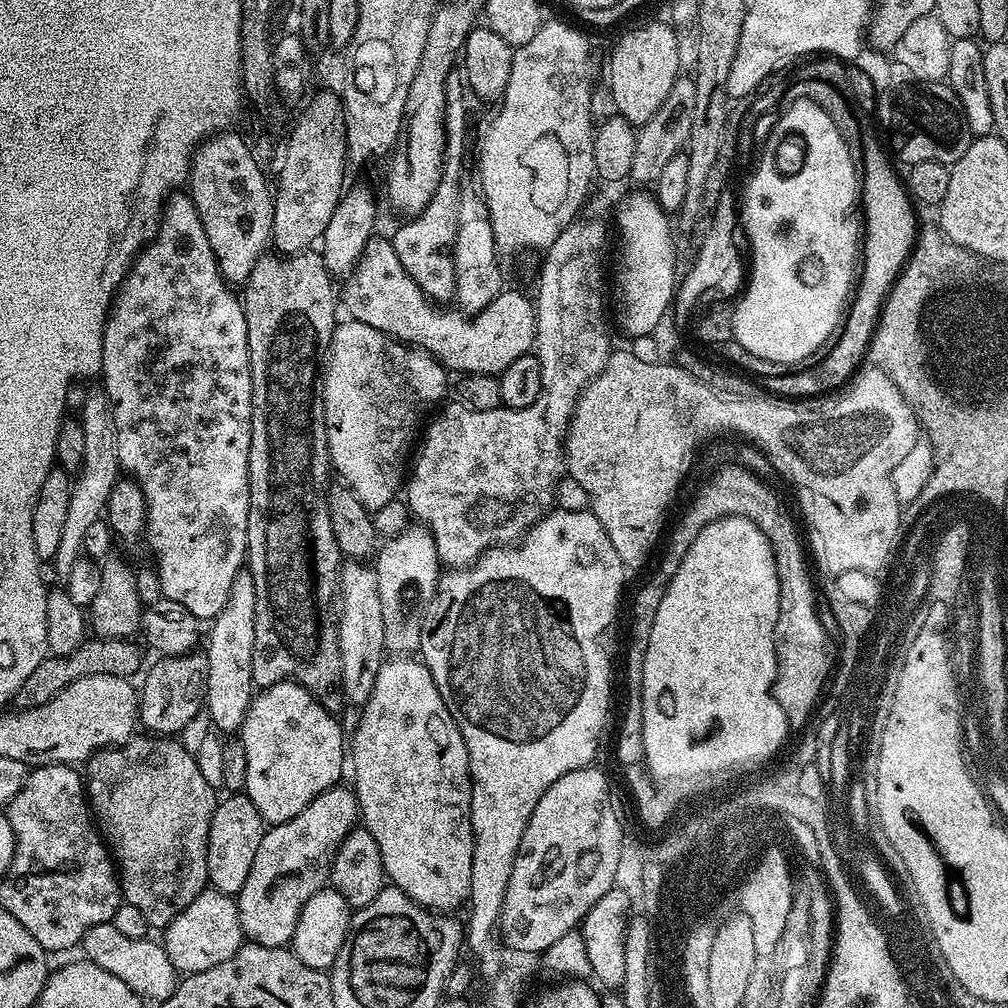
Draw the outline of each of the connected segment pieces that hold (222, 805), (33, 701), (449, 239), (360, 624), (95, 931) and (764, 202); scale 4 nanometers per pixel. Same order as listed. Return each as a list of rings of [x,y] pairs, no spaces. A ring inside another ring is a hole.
[[[228,794],[217,803],[210,818],[208,835],[208,882],[211,887],[235,897],[242,890],[243,883],[254,863],[258,842],[262,842],[266,831],[264,819],[258,814],[254,802],[247,794]]]
[[[105,636],[86,638],[72,653],[65,656],[53,654],[45,656],[42,662],[38,662],[38,666],[34,666],[30,678],[26,678],[26,682],[22,682],[22,686],[18,686],[14,701],[15,707],[22,709],[42,706],[46,702],[50,702],[50,698],[58,695],[63,688],[70,686],[70,682],[74,682],[78,678],[90,678],[90,674],[135,677],[135,672],[138,671],[137,673],[139,673],[141,671],[140,648],[132,643],[136,642],[128,638],[122,640],[106,638]]]
[[[452,162],[445,163],[444,173],[438,182],[438,190],[434,190],[434,198],[430,198],[426,208],[418,215],[405,219],[404,225],[390,236],[394,254],[398,254],[398,259],[401,260],[402,266],[406,266],[406,272],[410,274],[410,278],[414,278],[414,282],[418,282],[420,289],[437,302],[451,301],[456,294],[452,247],[456,241],[456,231],[458,230],[458,202],[460,201],[461,183],[462,177],[460,177],[459,170],[452,165]]]
[[[349,559],[341,567],[338,585],[338,638],[342,654],[342,696],[356,706],[362,706],[374,690],[378,670],[383,666],[386,653],[382,631],[382,598],[378,598],[378,578],[371,563]]]
[[[111,922],[90,926],[86,930],[82,941],[83,955],[93,964],[102,966],[102,970],[110,970],[114,978],[122,978],[126,986],[130,986],[132,992],[143,996],[145,1001],[159,1002],[170,998],[174,994],[178,983],[176,967],[170,962],[163,943],[152,941],[152,938],[131,940],[126,934],[121,934]]]
[[[793,100],[787,107],[764,144],[764,153],[760,156],[760,165],[757,166],[756,173],[749,178],[748,185],[744,188],[742,232],[743,235],[744,232],[748,235],[748,244],[752,247],[752,277],[748,280],[748,289],[745,290],[744,297],[740,301],[738,299],[735,301],[736,313],[732,331],[735,343],[740,343],[750,355],[776,364],[772,366],[799,365],[815,357],[816,351],[833,339],[834,333],[841,327],[842,317],[845,315],[846,305],[854,288],[854,273],[858,268],[858,236],[848,229],[848,215],[851,214],[852,207],[855,204],[857,207],[858,204],[858,169],[854,166],[854,162],[850,162],[850,150],[846,150],[846,142],[842,142],[842,134],[838,134],[834,122],[830,122],[822,106],[809,100]]]

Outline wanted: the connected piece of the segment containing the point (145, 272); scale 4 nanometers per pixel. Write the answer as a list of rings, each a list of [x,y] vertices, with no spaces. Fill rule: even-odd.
[[[173,194],[168,197],[160,214],[160,229],[156,237],[140,249],[139,256],[132,261],[127,276],[120,283],[112,307],[108,309],[108,319],[104,322],[102,342],[102,387],[110,398],[114,410],[114,426],[118,430],[118,458],[120,467],[131,479],[139,484],[146,498],[148,522],[146,541],[152,547],[154,567],[158,578],[162,578],[165,600],[179,602],[186,606],[202,622],[211,622],[226,605],[227,595],[234,578],[245,567],[248,554],[248,463],[250,462],[250,442],[252,441],[252,371],[248,357],[248,323],[244,317],[244,306],[239,295],[234,293],[220,273],[214,250],[202,226],[202,218],[192,198],[188,194]]]

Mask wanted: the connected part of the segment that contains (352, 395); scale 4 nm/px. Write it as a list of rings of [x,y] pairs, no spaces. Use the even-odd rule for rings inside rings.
[[[348,318],[345,321],[345,324],[343,321],[336,325],[326,357],[326,367],[322,372],[328,453],[333,469],[344,475],[343,483],[352,489],[365,508],[377,510],[386,507],[395,498],[399,488],[401,491],[410,457],[417,447],[425,423],[424,415],[443,398],[448,388],[449,373],[431,352],[402,344],[385,332],[374,330],[357,320]]]

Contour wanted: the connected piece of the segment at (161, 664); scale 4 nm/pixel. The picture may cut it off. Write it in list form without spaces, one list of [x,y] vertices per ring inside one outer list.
[[[193,650],[187,652],[185,656],[165,656],[157,661],[148,673],[147,671],[143,673],[144,685],[141,683],[138,688],[138,720],[143,727],[144,724],[148,727],[145,729],[149,733],[172,738],[179,734],[183,727],[205,707],[207,658],[203,651]]]

